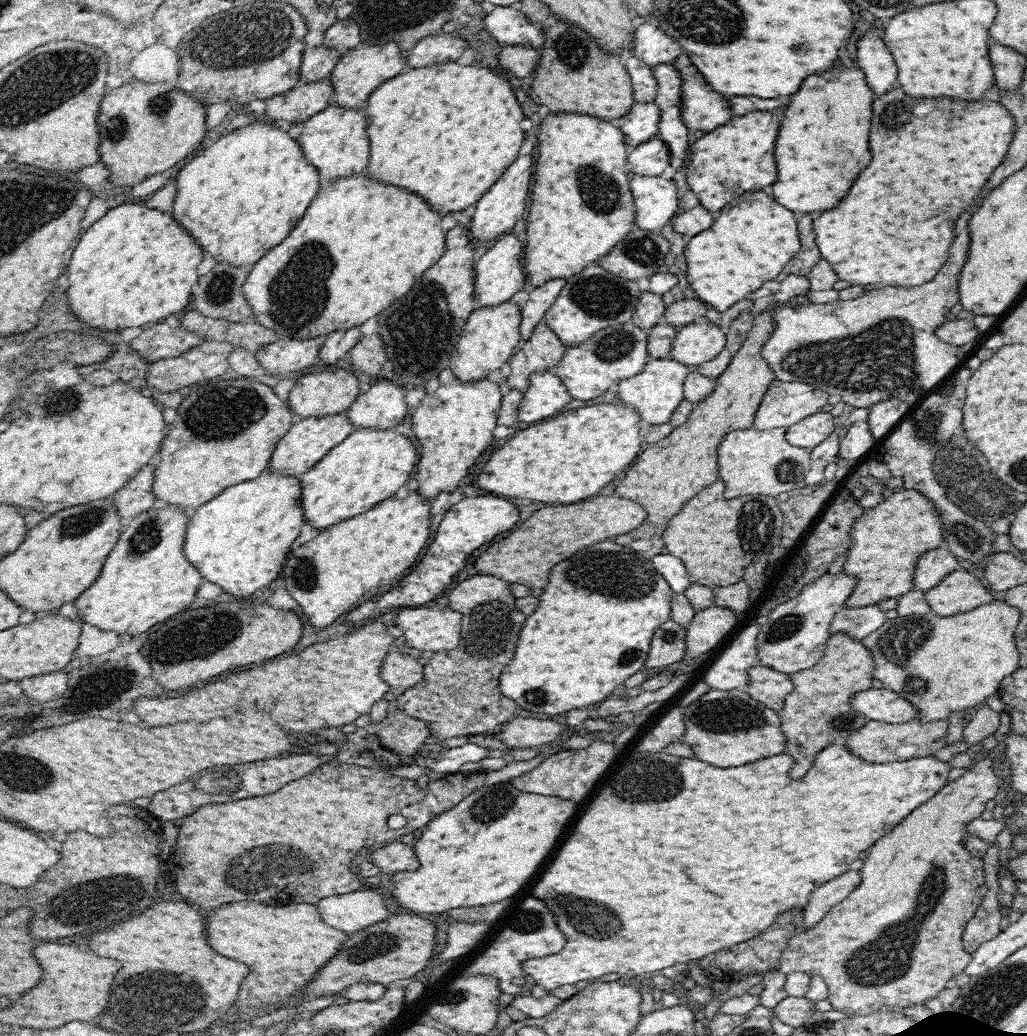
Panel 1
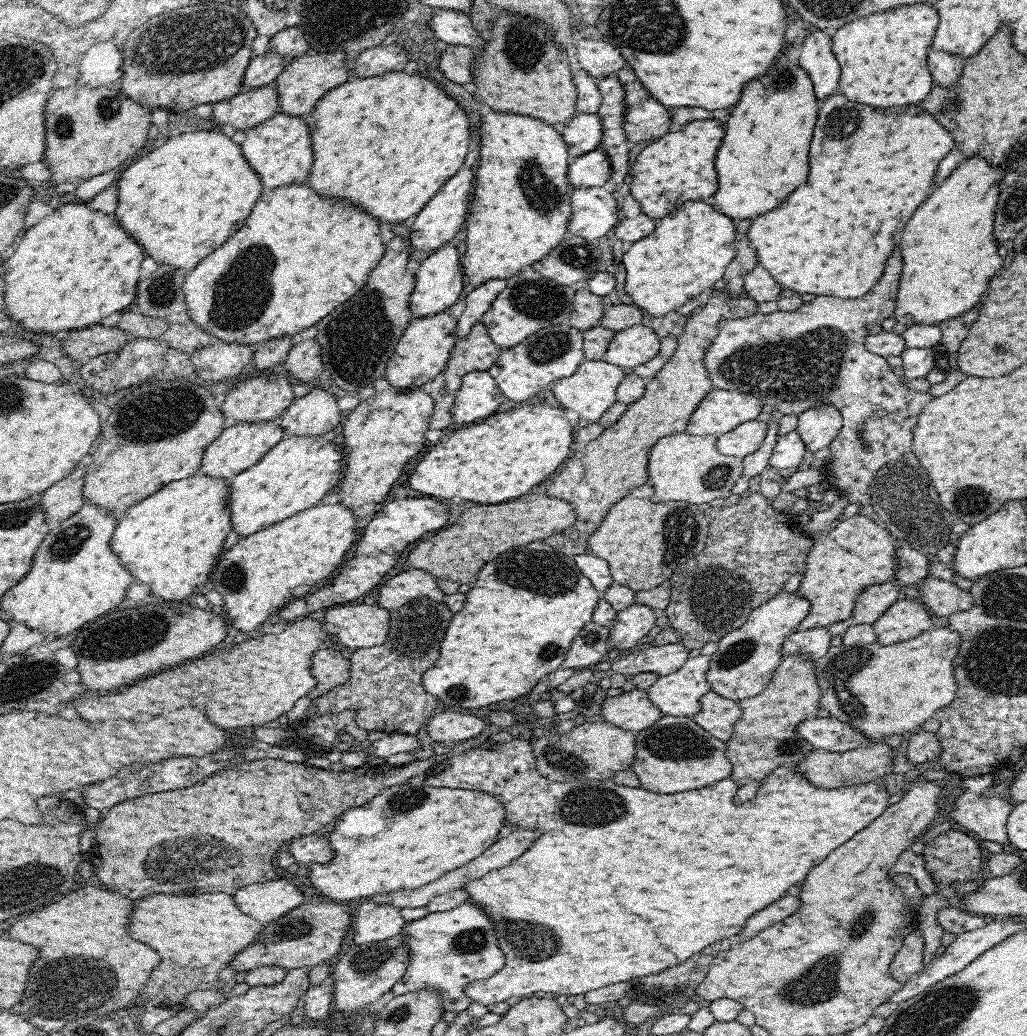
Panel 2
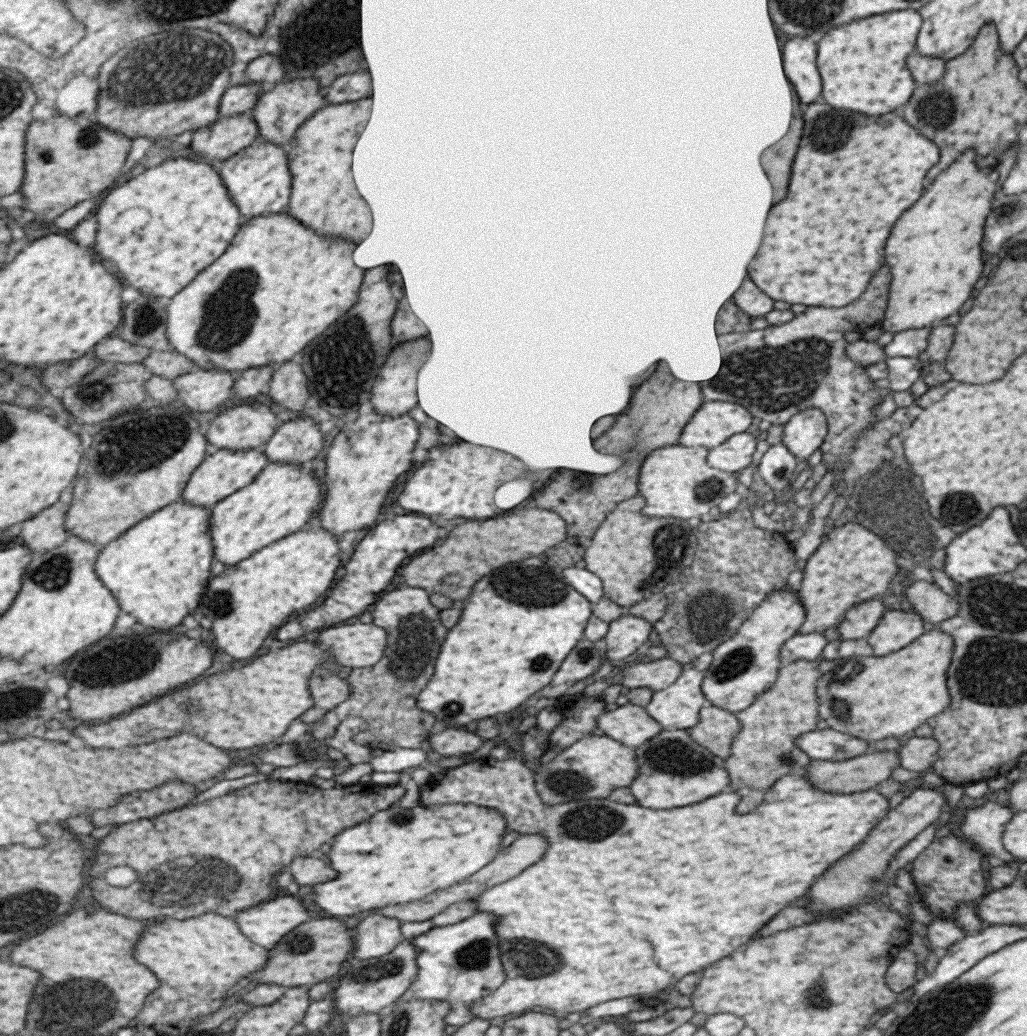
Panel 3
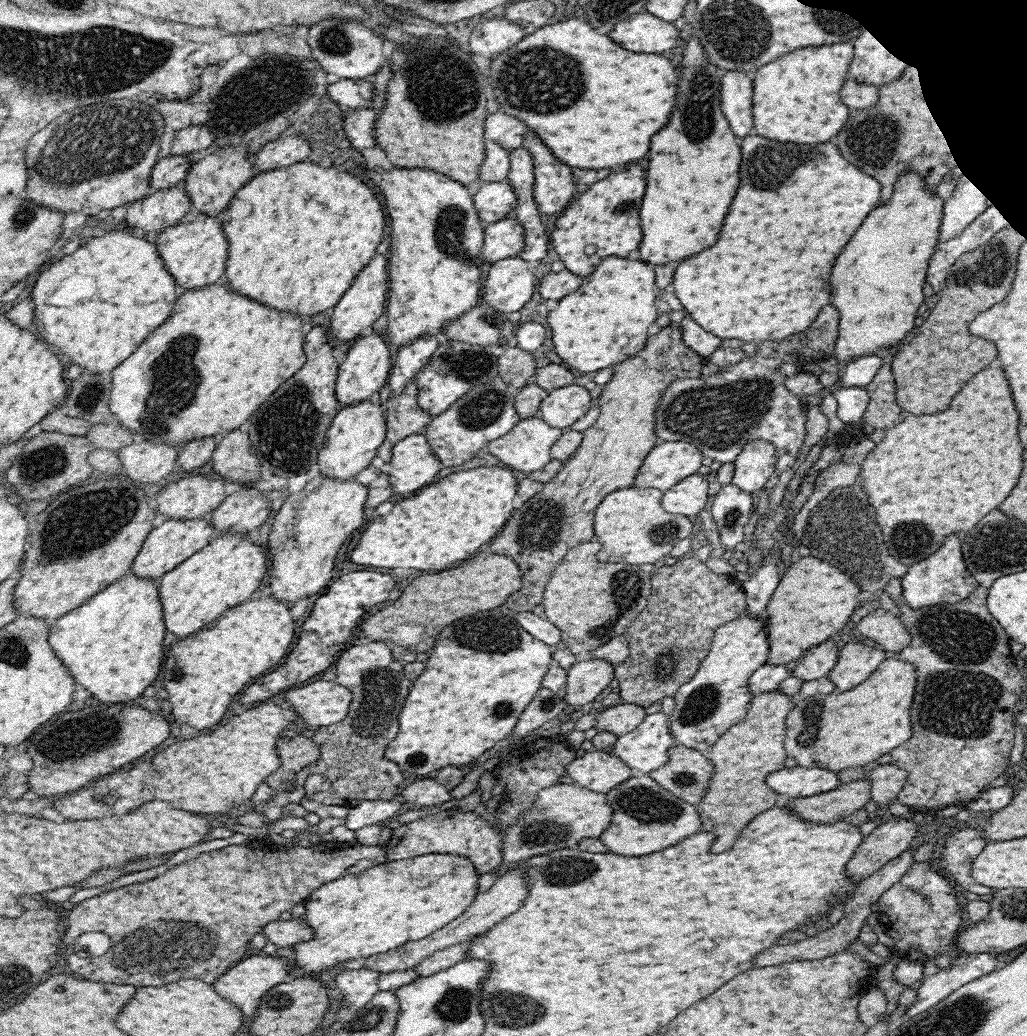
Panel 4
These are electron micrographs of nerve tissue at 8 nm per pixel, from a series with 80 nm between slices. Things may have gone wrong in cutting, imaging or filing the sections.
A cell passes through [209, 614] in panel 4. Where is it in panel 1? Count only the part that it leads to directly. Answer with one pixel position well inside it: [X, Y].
[374, 465]

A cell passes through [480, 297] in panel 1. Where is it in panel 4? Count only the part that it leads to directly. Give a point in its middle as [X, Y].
[368, 368]

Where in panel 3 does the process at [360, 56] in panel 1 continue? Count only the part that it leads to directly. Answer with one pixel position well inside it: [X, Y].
[281, 112]

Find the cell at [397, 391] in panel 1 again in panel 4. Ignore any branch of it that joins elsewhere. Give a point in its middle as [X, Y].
[247, 509]

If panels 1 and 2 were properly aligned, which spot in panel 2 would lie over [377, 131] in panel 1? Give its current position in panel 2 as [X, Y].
[327, 132]

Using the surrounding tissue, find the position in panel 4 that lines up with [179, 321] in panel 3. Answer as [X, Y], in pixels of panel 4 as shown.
[127, 388]

